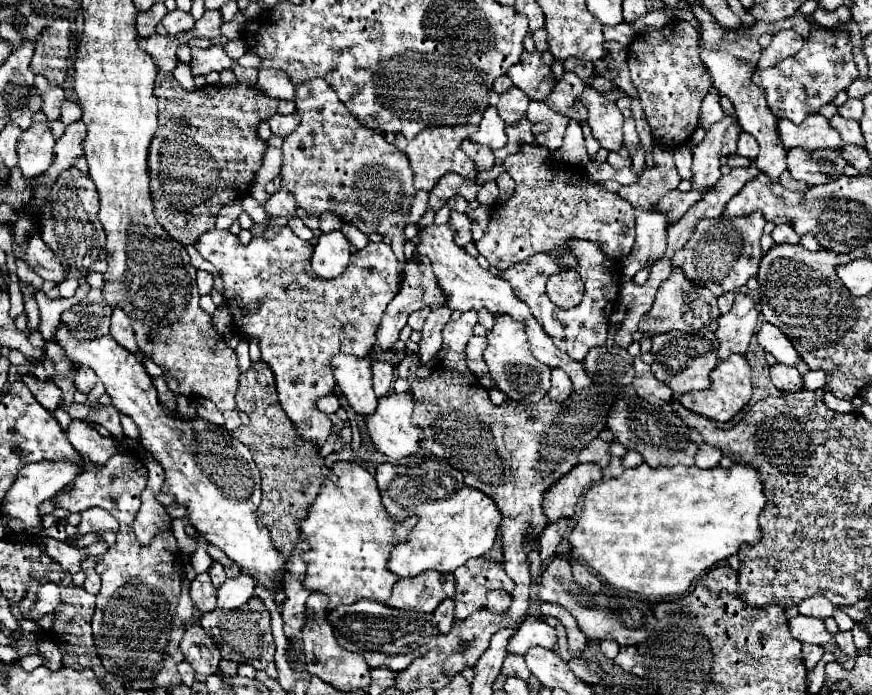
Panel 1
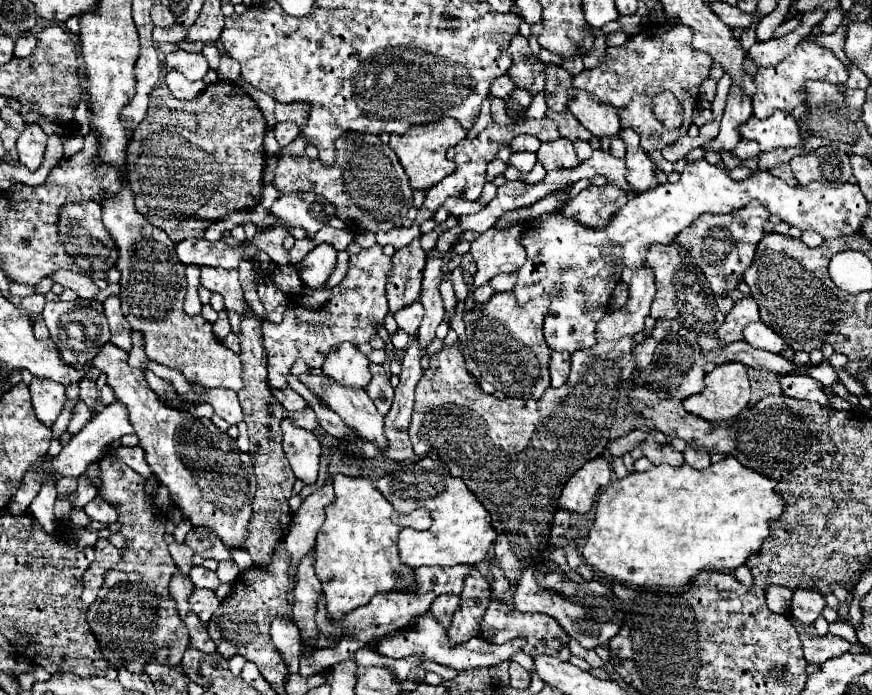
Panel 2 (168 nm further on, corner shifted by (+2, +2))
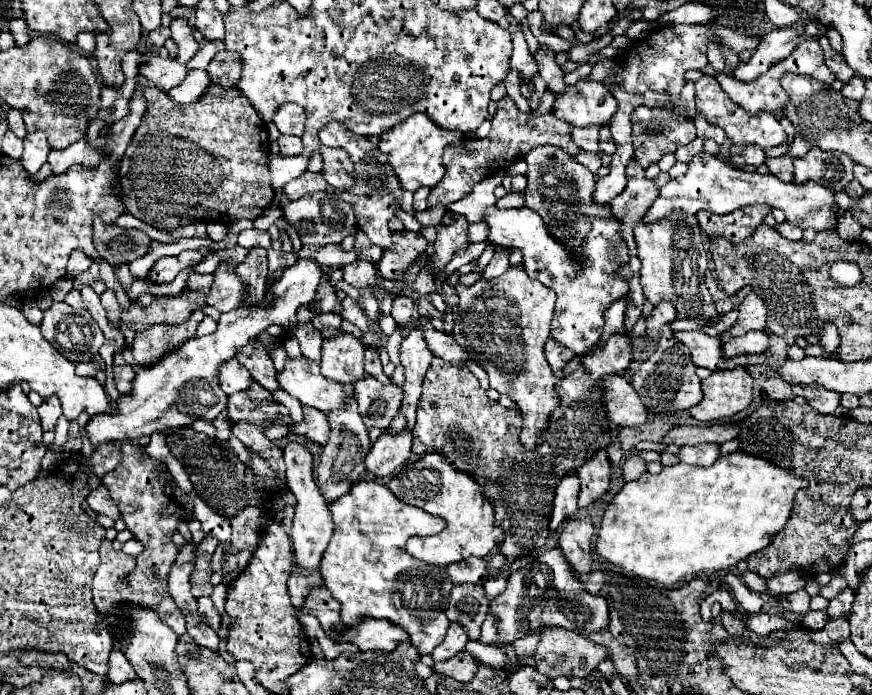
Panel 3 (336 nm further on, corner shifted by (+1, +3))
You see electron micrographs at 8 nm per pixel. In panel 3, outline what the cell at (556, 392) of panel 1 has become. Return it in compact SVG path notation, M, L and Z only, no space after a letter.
M552 336L546 340L544 352L546 352L546 360L554 372L560 372L562 364L566 364L566 360L570 360L570 356L574 356L574 352L570 348L558 344L558 340L554 340Z

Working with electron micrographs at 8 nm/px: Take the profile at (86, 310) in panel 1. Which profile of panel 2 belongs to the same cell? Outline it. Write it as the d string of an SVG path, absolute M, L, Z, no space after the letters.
M77 297L75 301L59 301L59 303L51 301L43 309L43 319L49 327L51 339L57 345L63 361L69 365L89 365L91 359L109 341L107 317L103 313L103 305L95 299Z

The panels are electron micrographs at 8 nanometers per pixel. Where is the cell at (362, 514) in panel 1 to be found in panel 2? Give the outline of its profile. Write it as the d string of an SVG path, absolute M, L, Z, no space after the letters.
M333 475L335 501L325 507L327 519L317 535L313 549L315 573L323 583L327 599L327 617L339 619L349 611L367 605L373 595L397 589L415 589L413 569L399 561L397 535L403 527L429 529L431 517L425 509L411 515L397 513L387 499L365 477Z

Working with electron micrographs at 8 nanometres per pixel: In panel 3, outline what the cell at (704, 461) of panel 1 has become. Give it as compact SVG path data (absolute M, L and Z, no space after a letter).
M698 444L698 446L682 446L678 452L680 462L696 464L696 466L712 466L720 456L718 444Z

